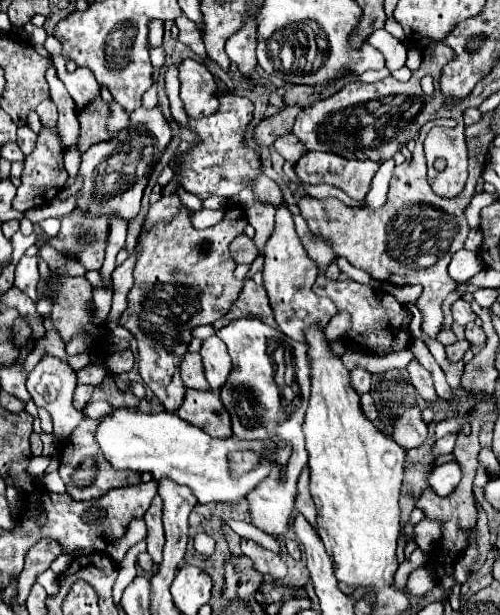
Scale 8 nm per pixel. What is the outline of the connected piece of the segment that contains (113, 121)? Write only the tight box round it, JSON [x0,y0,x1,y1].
[109,102,129,134]

